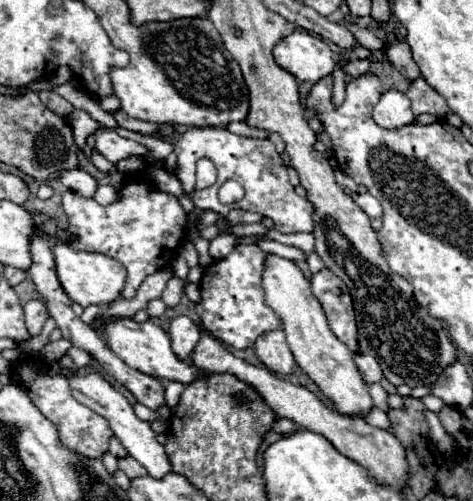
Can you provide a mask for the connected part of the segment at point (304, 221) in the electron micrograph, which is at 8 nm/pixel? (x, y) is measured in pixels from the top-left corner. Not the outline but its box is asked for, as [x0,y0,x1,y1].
[173,128,313,234]

